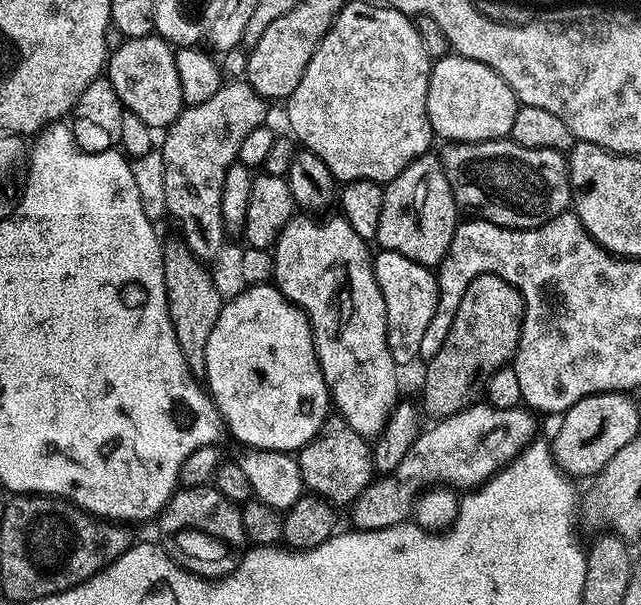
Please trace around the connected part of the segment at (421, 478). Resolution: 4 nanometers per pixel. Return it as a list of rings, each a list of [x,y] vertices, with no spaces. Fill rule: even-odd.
[[[477,402],[471,408],[437,421],[430,430],[421,431],[407,451],[394,473],[396,486],[386,486],[382,481],[385,479],[375,479],[352,502],[351,525],[357,531],[369,532],[405,523],[413,511],[417,492],[424,485],[441,482],[468,490],[483,484],[532,442],[536,434],[535,419],[537,417],[524,406],[494,408],[487,402]]]

